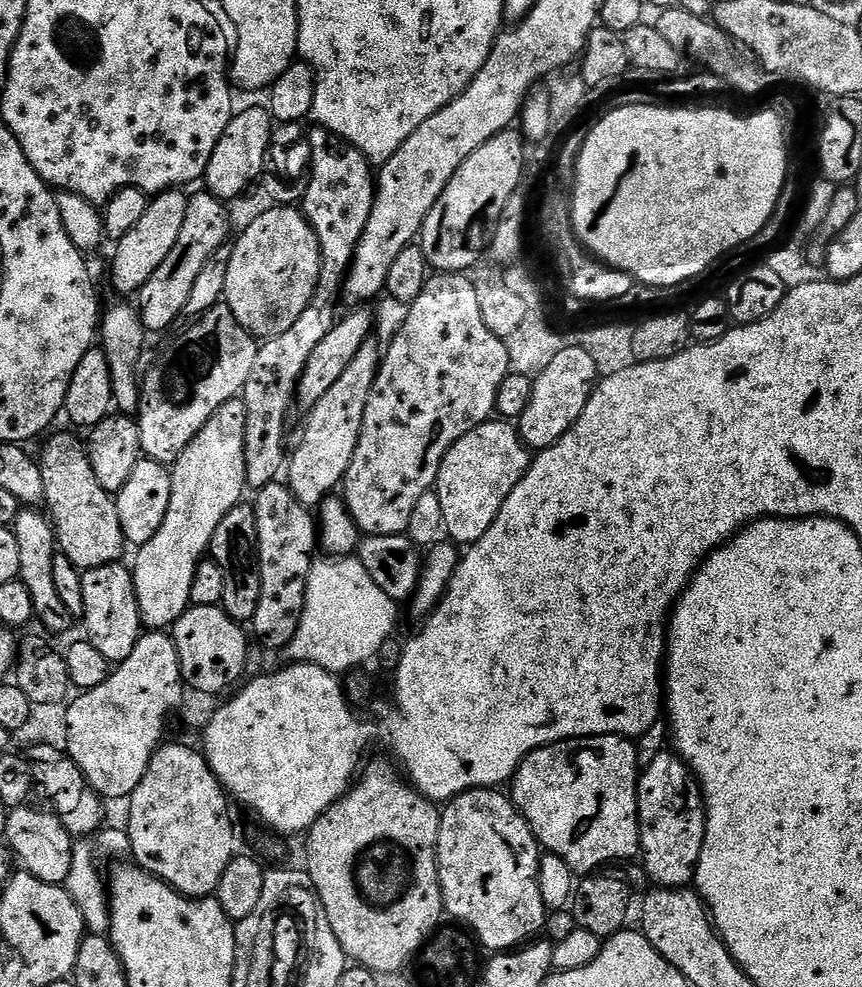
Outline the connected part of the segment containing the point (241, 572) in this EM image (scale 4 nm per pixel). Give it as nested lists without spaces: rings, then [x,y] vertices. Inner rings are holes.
[[[239,504],[218,524],[214,530],[210,558],[221,567],[222,579],[225,581],[223,602],[221,607],[241,624],[251,623],[254,611],[258,608],[261,598],[261,578],[255,560],[255,532],[254,512],[250,504]]]

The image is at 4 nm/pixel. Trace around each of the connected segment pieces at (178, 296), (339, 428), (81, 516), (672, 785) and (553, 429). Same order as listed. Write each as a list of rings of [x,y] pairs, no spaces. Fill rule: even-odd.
[[[201,190],[197,196],[188,196],[186,206],[186,218],[182,221],[182,230],[178,233],[178,242],[166,262],[150,274],[146,286],[142,286],[138,293],[138,311],[140,321],[149,333],[164,332],[176,319],[184,316],[184,307],[190,298],[190,290],[194,287],[194,281],[198,274],[202,274],[202,266],[206,266],[206,258],[214,254],[216,248],[229,243],[228,237],[228,212],[225,201],[219,200],[207,190]]]
[[[376,338],[362,342],[362,346],[350,366],[346,366],[342,378],[326,390],[325,396],[307,413],[308,421],[304,424],[304,433],[300,436],[300,445],[291,449],[290,459],[286,464],[286,483],[288,489],[310,510],[324,503],[333,495],[332,492],[344,483],[358,438],[362,430],[362,418],[366,414],[366,402],[370,390],[376,381],[382,359],[382,344]]]
[[[60,432],[45,446],[44,453],[39,454],[38,463],[45,483],[46,512],[56,529],[59,555],[70,558],[70,562],[74,562],[74,566],[81,570],[117,563],[126,549],[126,541],[118,522],[116,502],[113,493],[98,486],[98,478],[94,478],[94,466],[90,466],[87,447],[81,441],[79,444],[70,433]]]
[[[671,751],[660,752],[648,765],[643,765],[636,781],[637,818],[640,820],[639,855],[648,872],[649,881],[662,888],[688,888],[695,881],[698,858],[702,854],[704,821],[704,794],[687,764]]]
[[[578,346],[562,349],[554,358],[554,362],[550,362],[550,366],[546,366],[546,370],[539,372],[532,381],[530,402],[518,421],[520,439],[532,450],[554,446],[554,442],[561,440],[574,426],[574,422],[578,422],[597,383],[598,373],[594,358],[590,358],[586,350]]]

